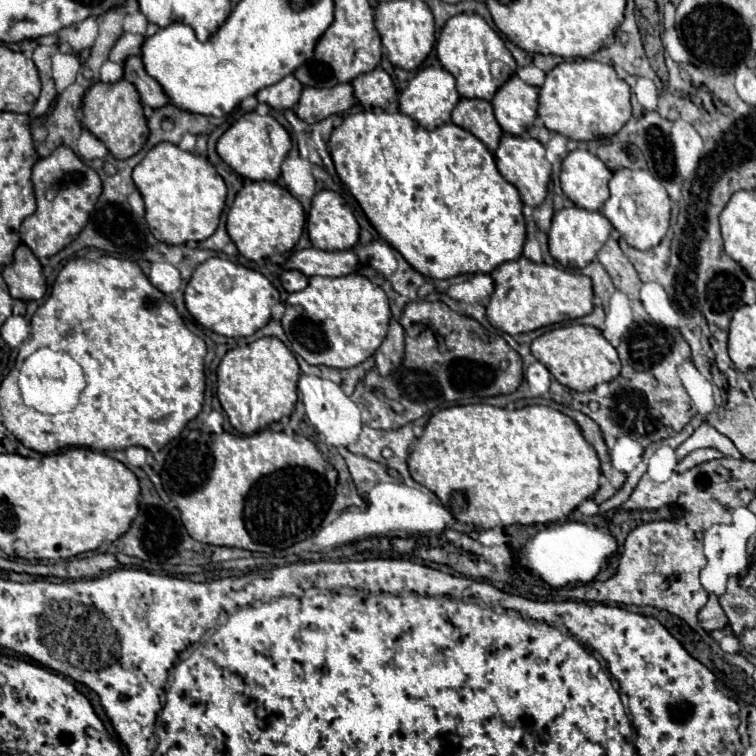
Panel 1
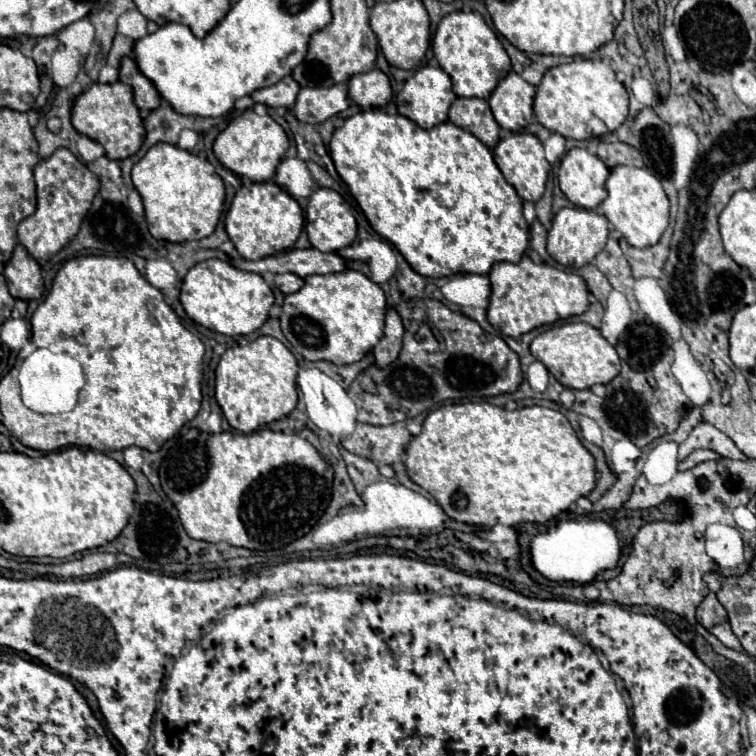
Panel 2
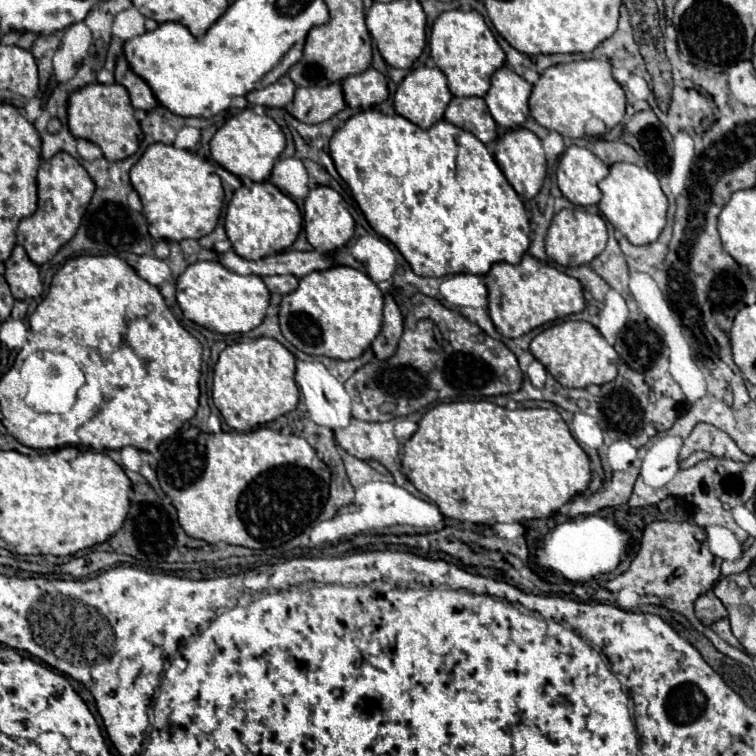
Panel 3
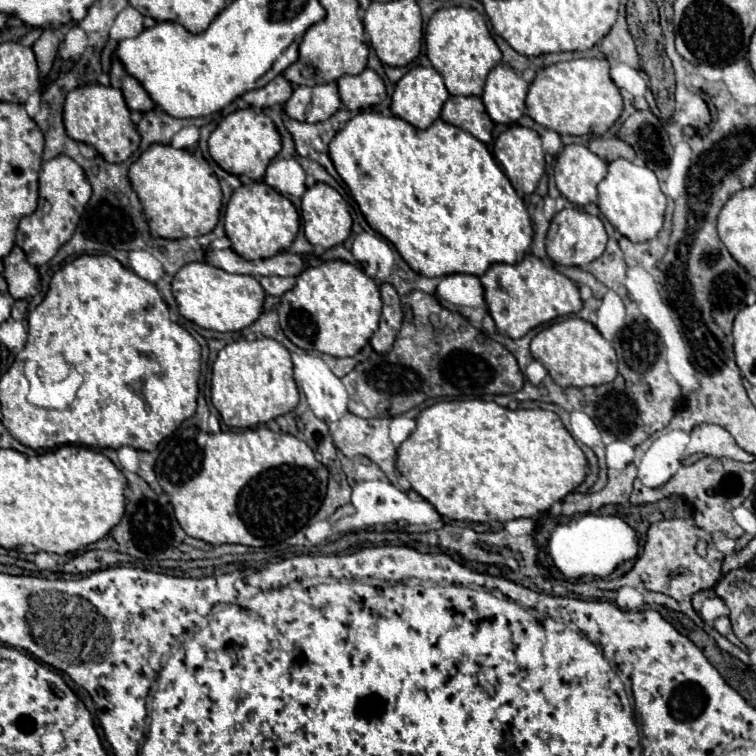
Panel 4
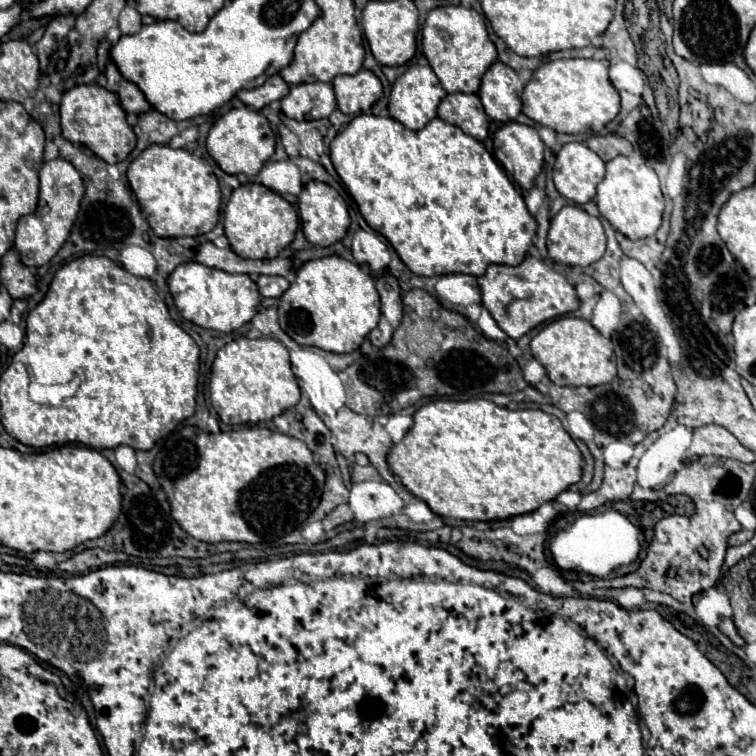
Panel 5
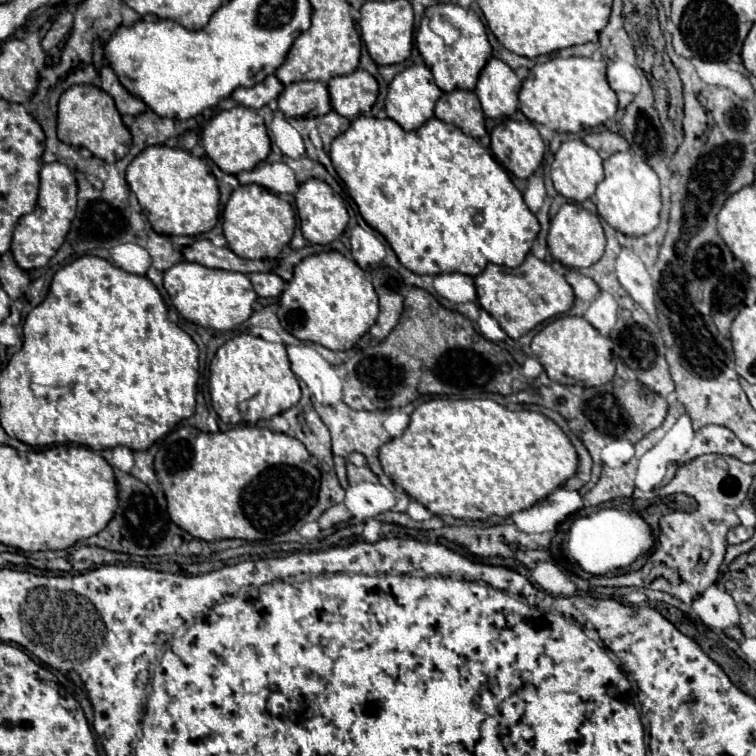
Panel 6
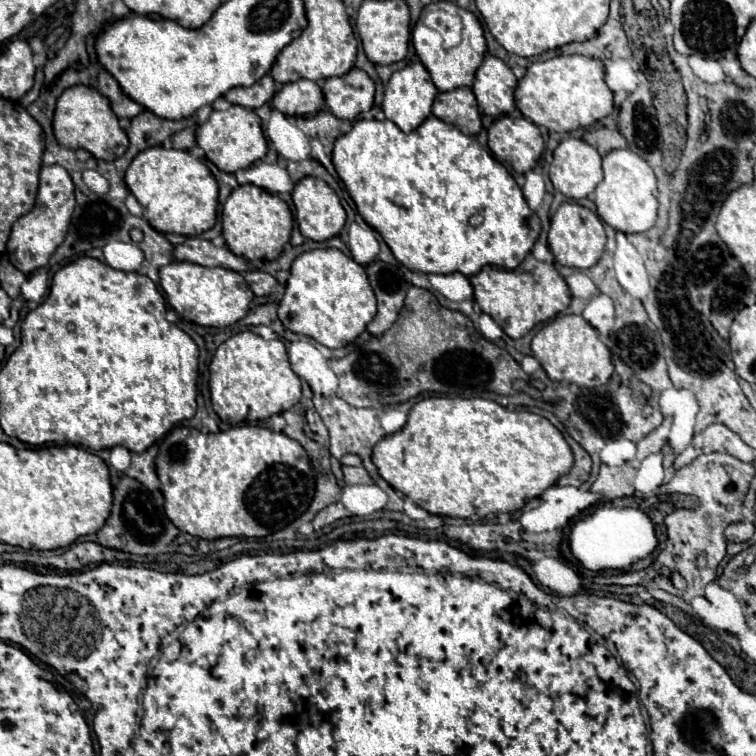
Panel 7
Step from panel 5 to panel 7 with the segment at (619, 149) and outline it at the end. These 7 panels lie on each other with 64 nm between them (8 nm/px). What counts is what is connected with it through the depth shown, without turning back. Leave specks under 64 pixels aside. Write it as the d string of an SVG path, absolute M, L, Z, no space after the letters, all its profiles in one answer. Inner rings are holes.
M594 128L594 130L588 130L588 132L584 132L582 138L590 146L594 146L600 152L600 156L608 154L614 148L624 148L626 146L624 136L618 130L610 130L610 128Z

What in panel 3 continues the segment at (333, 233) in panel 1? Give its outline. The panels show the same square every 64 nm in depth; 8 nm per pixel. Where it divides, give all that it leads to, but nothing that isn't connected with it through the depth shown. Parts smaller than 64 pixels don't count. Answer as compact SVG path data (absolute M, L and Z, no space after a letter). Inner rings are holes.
M328 186L312 188L304 200L304 230L316 250L342 248L354 234L354 220L344 198Z

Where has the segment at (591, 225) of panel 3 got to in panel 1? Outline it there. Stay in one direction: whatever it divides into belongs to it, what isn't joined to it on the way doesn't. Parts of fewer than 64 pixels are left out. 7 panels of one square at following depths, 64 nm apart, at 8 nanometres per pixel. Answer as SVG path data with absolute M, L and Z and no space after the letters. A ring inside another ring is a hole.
M576 206L562 208L552 218L552 228L548 232L548 250L554 256L554 260L558 260L562 266L584 268L596 258L600 248L606 244L610 230L612 230L612 224L600 212L590 212Z

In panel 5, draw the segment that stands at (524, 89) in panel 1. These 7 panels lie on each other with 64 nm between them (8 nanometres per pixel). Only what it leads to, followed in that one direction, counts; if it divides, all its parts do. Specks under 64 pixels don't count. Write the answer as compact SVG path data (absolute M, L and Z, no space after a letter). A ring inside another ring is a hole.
M496 60L486 70L480 82L478 96L484 104L486 114L492 120L508 122L520 114L522 90L524 90L524 82L518 78L518 74L504 62Z

